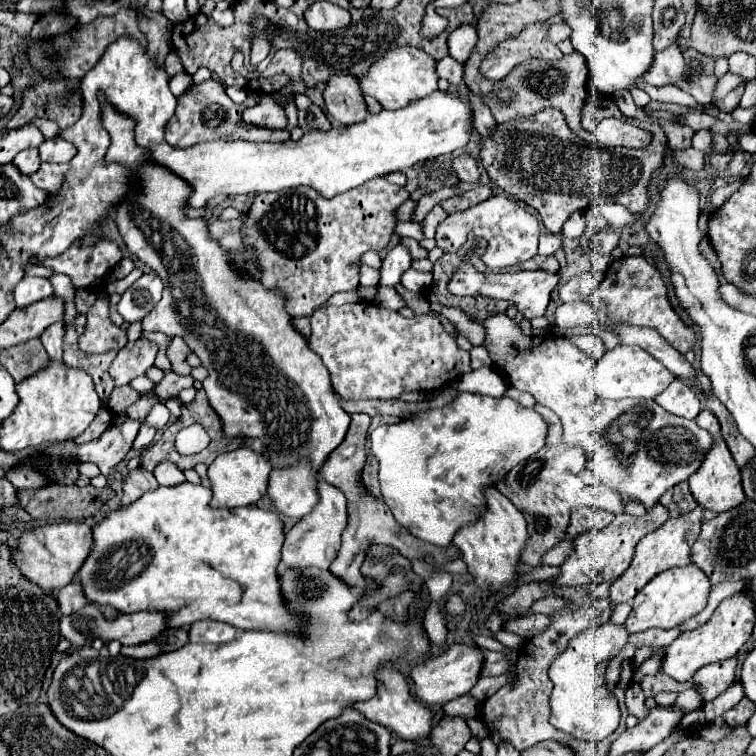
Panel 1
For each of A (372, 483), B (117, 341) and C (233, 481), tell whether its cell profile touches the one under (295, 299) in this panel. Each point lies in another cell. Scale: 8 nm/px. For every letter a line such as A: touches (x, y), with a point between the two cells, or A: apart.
A: apart
B: apart
C: apart

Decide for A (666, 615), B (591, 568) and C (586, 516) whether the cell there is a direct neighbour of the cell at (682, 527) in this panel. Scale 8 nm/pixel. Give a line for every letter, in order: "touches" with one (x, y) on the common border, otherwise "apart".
A: touches (658, 574)
B: touches (635, 547)
C: apart

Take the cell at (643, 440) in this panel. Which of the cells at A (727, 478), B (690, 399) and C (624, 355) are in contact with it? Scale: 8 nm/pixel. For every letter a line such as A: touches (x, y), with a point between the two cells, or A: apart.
A: touches (703, 460)
B: touches (671, 413)
C: touches (593, 384)

